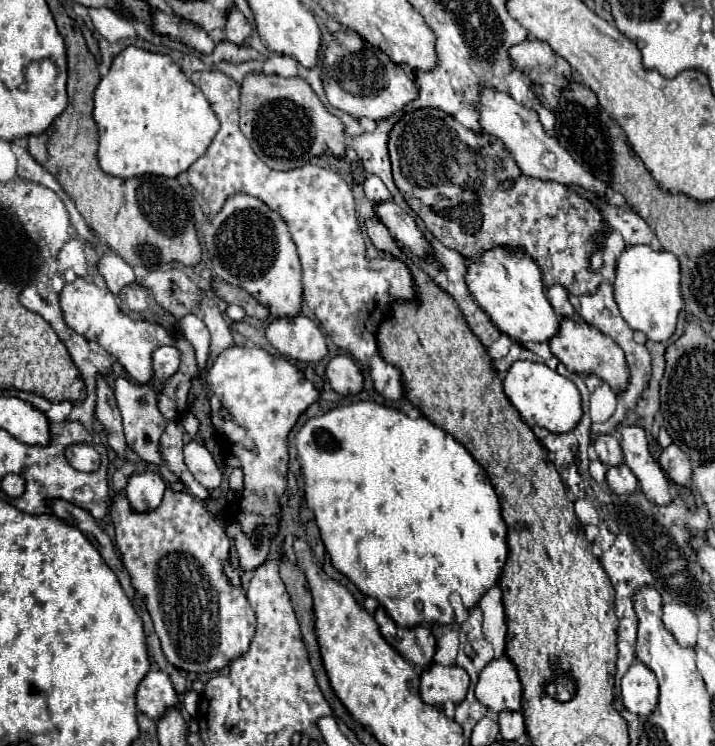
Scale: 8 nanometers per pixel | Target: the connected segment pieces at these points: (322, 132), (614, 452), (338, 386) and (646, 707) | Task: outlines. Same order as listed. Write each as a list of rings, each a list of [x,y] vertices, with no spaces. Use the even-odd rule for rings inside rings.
[[[249,73],[245,75],[241,83],[241,107],[239,107],[239,129],[249,139],[253,151],[259,155],[263,163],[267,163],[271,169],[297,169],[305,165],[311,157],[321,153],[333,153],[341,157],[345,153],[345,129],[339,117],[331,115],[327,107],[319,101],[319,97],[313,93],[313,89],[301,79],[281,79],[275,75],[263,75],[263,73]]]
[[[603,433],[597,435],[595,441],[593,441],[593,447],[595,447],[599,459],[601,459],[607,467],[611,467],[611,463],[621,463],[623,453],[621,453],[619,439],[617,439],[615,435],[603,435]]]
[[[347,355],[333,357],[325,369],[325,377],[341,395],[355,395],[363,389],[363,375]]]
[[[635,661],[627,671],[627,675],[621,681],[621,691],[623,691],[623,705],[631,713],[649,717],[651,711],[657,707],[659,699],[657,677],[641,661]]]

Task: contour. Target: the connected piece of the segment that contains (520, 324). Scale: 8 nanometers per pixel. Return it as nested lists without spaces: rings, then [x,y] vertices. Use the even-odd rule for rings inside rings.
[[[499,245],[483,251],[479,261],[467,263],[465,281],[471,295],[495,323],[495,327],[515,341],[549,341],[559,329],[559,317],[545,295],[541,269],[521,247]]]

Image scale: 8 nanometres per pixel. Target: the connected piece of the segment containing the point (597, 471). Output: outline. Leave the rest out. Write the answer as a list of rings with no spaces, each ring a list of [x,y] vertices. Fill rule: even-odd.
[[[591,461],[591,463],[589,463],[589,473],[591,473],[591,477],[593,477],[597,483],[603,483],[603,481],[605,481],[605,473],[607,473],[607,467],[605,467],[601,461]]]

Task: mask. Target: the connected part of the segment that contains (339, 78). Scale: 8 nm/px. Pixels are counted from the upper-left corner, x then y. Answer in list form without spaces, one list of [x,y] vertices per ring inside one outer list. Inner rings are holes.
[[[343,29],[333,33],[333,39],[325,47],[323,59],[323,89],[331,107],[337,107],[355,119],[369,117],[379,121],[387,115],[393,115],[397,109],[403,109],[409,101],[417,97],[415,79],[407,65],[393,63],[379,47],[367,43],[359,33]]]

